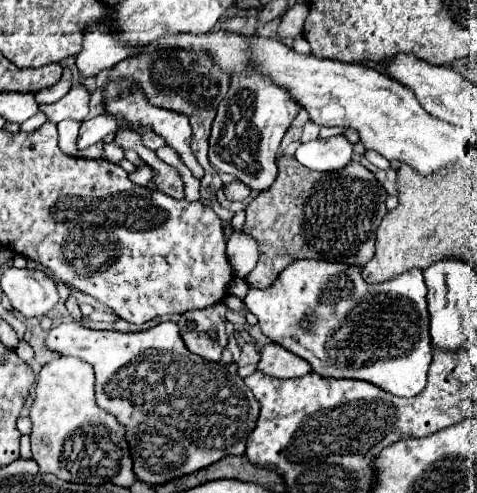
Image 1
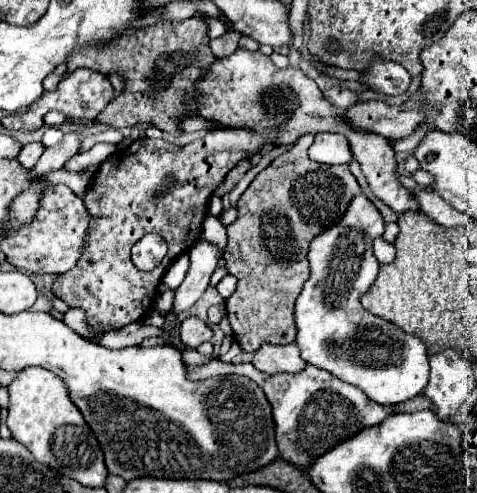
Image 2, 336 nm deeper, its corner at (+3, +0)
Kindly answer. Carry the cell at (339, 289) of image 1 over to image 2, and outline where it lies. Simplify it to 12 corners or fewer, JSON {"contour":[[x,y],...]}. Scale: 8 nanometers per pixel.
{"contour":[[364,193],[312,239],[306,363],[380,405],[422,393],[418,337],[368,313],[380,211]]}

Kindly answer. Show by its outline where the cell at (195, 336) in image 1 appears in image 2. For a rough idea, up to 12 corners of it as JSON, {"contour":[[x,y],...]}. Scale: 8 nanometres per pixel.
{"contour":[[198,317],[180,325],[180,341],[198,347],[212,339],[212,329]]}

